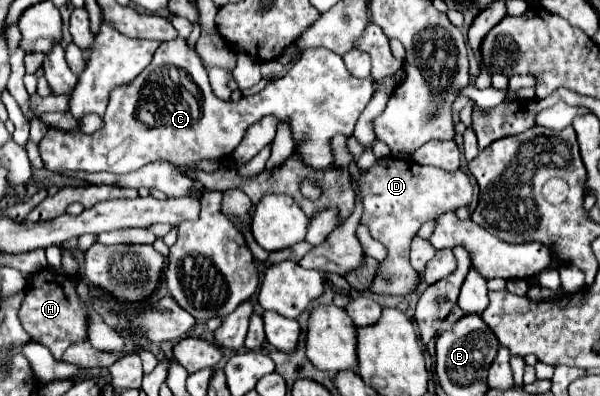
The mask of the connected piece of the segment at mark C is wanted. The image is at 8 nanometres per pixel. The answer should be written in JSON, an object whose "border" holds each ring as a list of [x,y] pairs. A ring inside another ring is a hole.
{"border":[[[178,37],[172,41],[160,43],[150,65],[134,81],[130,81],[126,85],[118,85],[110,91],[110,101],[108,101],[108,109],[104,115],[104,129],[100,129],[92,135],[86,135],[82,131],[48,129],[48,133],[40,141],[38,149],[40,149],[40,157],[46,151],[46,157],[42,157],[44,167],[54,173],[60,173],[60,171],[130,173],[156,159],[166,159],[172,165],[196,165],[200,159],[228,157],[236,149],[236,145],[242,141],[246,127],[250,123],[258,121],[264,115],[276,115],[278,119],[290,119],[294,141],[296,141],[296,151],[302,155],[302,159],[306,163],[310,163],[314,169],[326,169],[332,161],[332,153],[328,147],[330,137],[334,137],[338,133],[352,135],[354,125],[356,125],[360,113],[370,103],[374,91],[376,91],[374,81],[352,77],[348,73],[348,69],[344,67],[344,61],[340,55],[336,55],[324,47],[314,47],[314,49],[302,51],[300,59],[286,71],[286,75],[268,83],[260,93],[242,97],[240,101],[222,101],[212,93],[210,83],[208,83],[208,71],[204,69],[200,57],[194,53],[192,47],[186,45],[184,39]]]}

